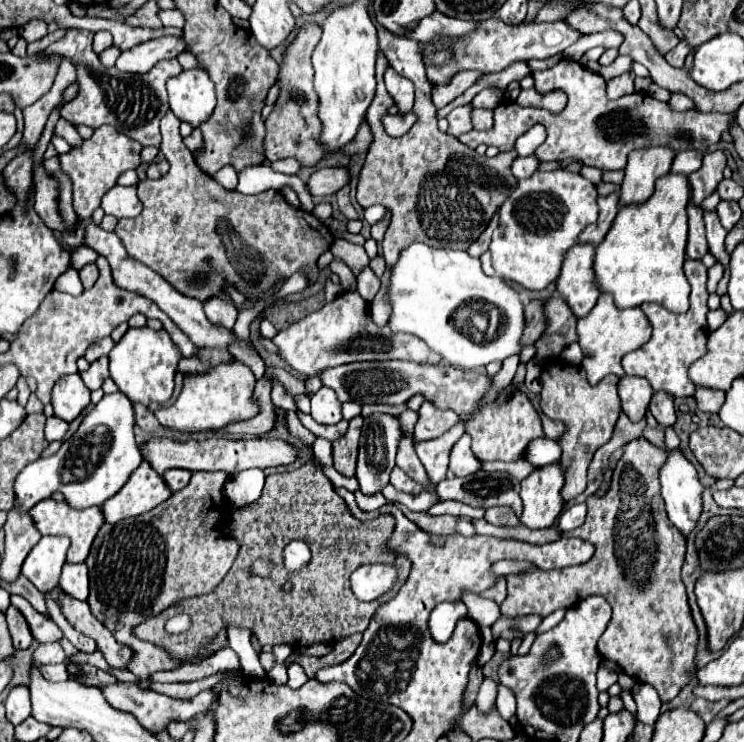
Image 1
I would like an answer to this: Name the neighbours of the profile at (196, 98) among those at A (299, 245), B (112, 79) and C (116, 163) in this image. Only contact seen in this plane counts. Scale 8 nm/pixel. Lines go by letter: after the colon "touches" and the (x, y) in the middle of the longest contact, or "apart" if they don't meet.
A: touches (175, 115)
B: touches (166, 87)
C: apart

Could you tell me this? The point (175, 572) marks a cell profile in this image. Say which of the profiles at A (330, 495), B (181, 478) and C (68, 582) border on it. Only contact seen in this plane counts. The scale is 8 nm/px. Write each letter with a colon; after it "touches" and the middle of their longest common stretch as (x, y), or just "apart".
A: touches (189, 598)
B: touches (184, 486)
C: touches (88, 581)

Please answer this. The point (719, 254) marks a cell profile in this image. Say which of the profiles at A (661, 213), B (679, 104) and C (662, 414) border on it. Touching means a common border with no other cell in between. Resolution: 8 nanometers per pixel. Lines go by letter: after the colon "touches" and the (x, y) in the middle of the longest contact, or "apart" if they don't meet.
A: apart
B: apart
C: apart

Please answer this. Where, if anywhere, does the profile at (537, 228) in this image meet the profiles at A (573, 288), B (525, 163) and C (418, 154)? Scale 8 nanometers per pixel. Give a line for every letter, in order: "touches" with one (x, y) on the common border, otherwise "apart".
A: touches (562, 261)
B: touches (528, 176)
C: touches (508, 196)

